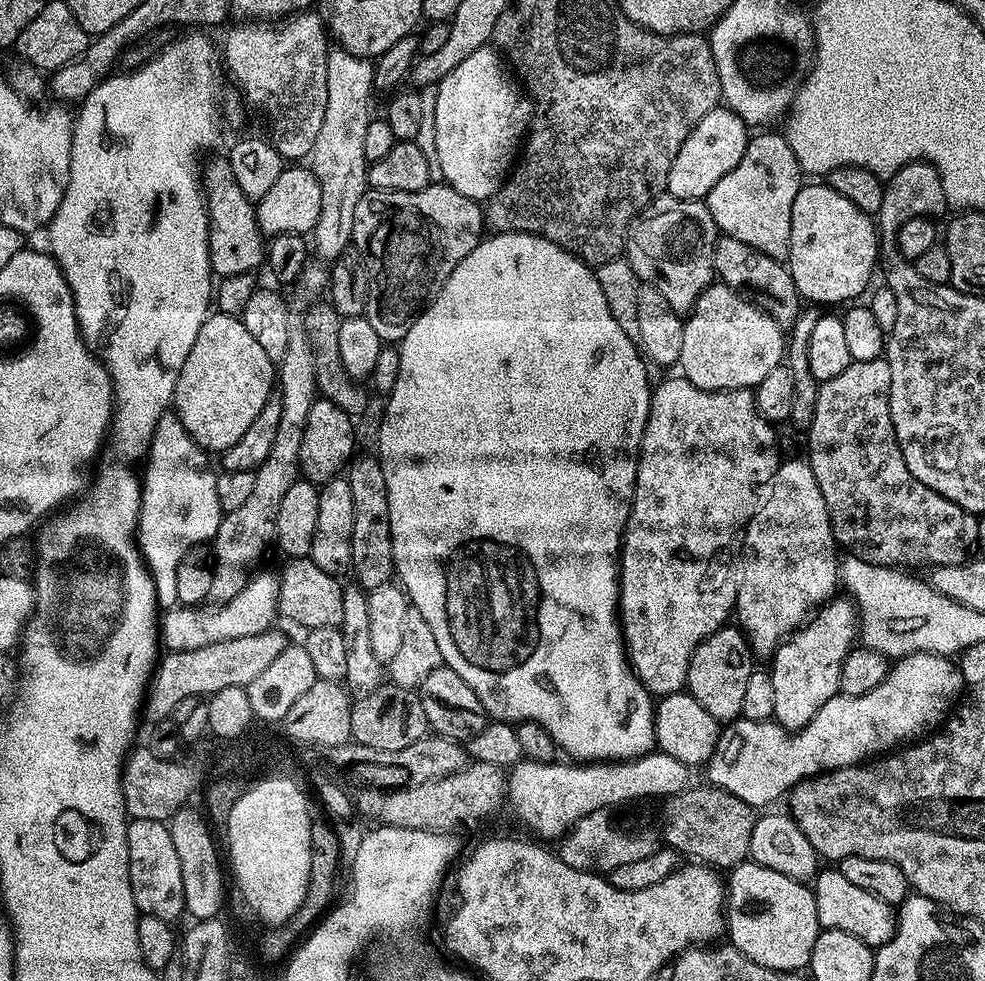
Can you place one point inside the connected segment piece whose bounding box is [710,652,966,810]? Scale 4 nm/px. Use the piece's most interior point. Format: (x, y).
(757, 761)

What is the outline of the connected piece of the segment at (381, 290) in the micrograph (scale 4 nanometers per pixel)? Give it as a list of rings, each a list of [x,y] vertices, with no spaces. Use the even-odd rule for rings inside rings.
[[[433,182],[420,192],[365,190],[354,210],[352,244],[368,262],[368,305],[364,308],[364,315],[370,326],[378,330],[381,342],[404,339],[417,316],[435,300],[458,262],[462,262],[462,258],[480,244],[485,232],[485,209],[443,182]]]

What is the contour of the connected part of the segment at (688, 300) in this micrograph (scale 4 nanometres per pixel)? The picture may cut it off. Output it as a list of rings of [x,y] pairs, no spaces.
[[[661,194],[633,220],[628,228],[626,259],[632,263],[636,276],[649,288],[657,288],[670,302],[674,311],[681,314],[691,313],[696,300],[704,293],[716,276],[714,250],[718,239],[718,229],[704,200],[683,200]]]

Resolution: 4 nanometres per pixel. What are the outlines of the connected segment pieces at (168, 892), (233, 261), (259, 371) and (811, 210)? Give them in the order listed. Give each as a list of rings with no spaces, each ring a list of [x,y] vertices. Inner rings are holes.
[[[129,819],[128,869],[130,890],[134,894],[137,913],[176,922],[179,916],[185,915],[182,871],[168,827],[163,820]]]
[[[227,159],[212,160],[202,168],[202,188],[206,193],[206,207],[208,209],[208,257],[212,263],[213,273],[217,277],[233,276],[246,272],[255,273],[256,267],[263,265],[266,260],[266,237],[260,231],[256,221],[256,210],[253,201],[242,194],[238,182],[234,182],[234,174],[230,170]]]
[[[216,310],[202,322],[202,330],[198,330],[198,338],[194,338],[194,346],[182,362],[174,411],[200,448],[223,454],[250,430],[250,422],[258,418],[273,392],[274,361],[266,358],[266,350],[258,346],[241,317]]]
[[[805,183],[798,190],[798,198],[794,198],[794,210],[790,218],[790,250],[786,267],[794,278],[794,286],[805,301],[813,305],[840,304],[843,300],[852,300],[869,291],[873,283],[872,271],[876,268],[876,228],[873,217],[867,216],[854,202],[842,198],[838,190],[829,188],[827,183]]]

